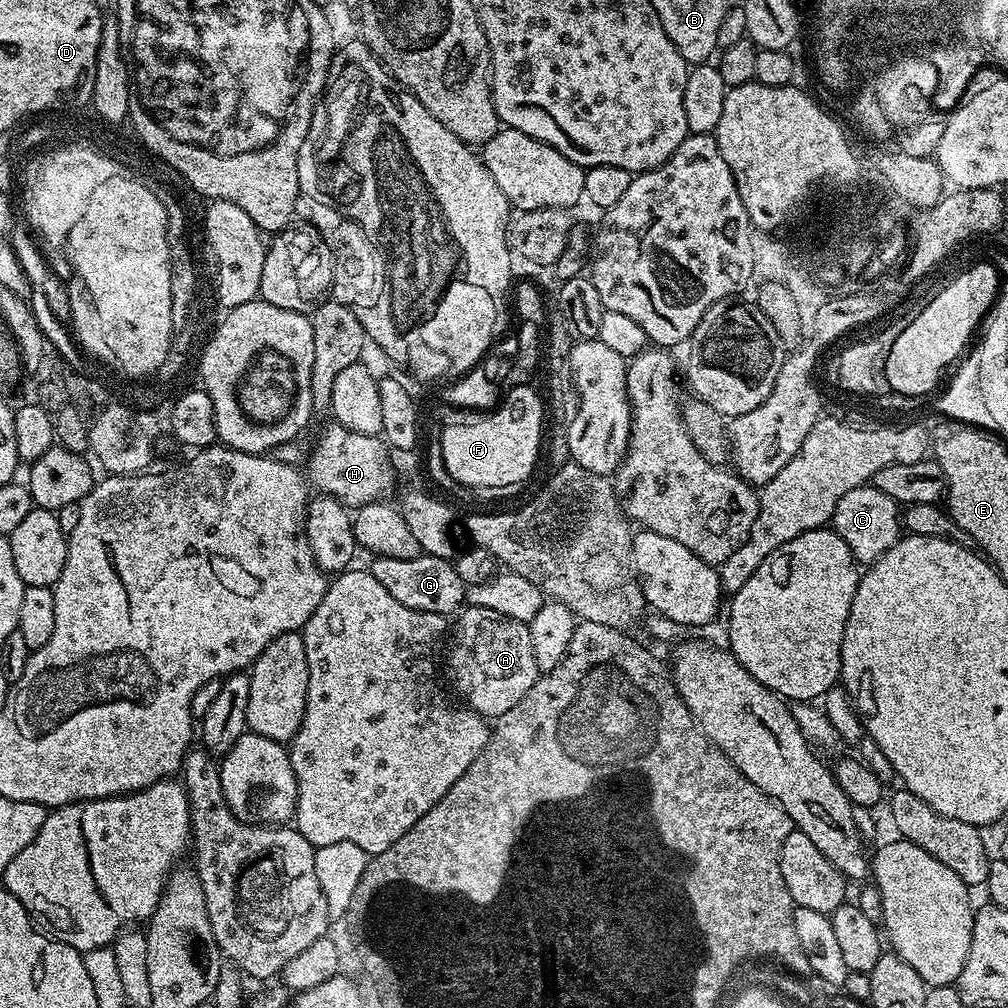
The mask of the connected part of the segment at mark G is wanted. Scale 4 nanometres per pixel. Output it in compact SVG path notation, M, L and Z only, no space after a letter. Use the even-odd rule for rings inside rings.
M421 554L418 558L378 556L371 562L370 570L374 578L378 578L380 585L396 601L402 602L402 606L410 606L410 610L426 610L430 614L442 614L448 618L465 607L466 586L462 578L458 578L458 570L451 559Z

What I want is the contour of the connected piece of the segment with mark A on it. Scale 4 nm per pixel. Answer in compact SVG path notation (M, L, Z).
M471 606L465 607L455 620L450 632L452 645L448 648L448 676L457 694L464 699L461 701L467 707L473 708L480 716L495 718L506 714L510 706L522 702L526 690L530 690L530 686L534 686L534 682L542 675L538 670L538 662L534 662L534 645L530 642L528 626L514 618L506 618L506 614L498 614L498 610Z

